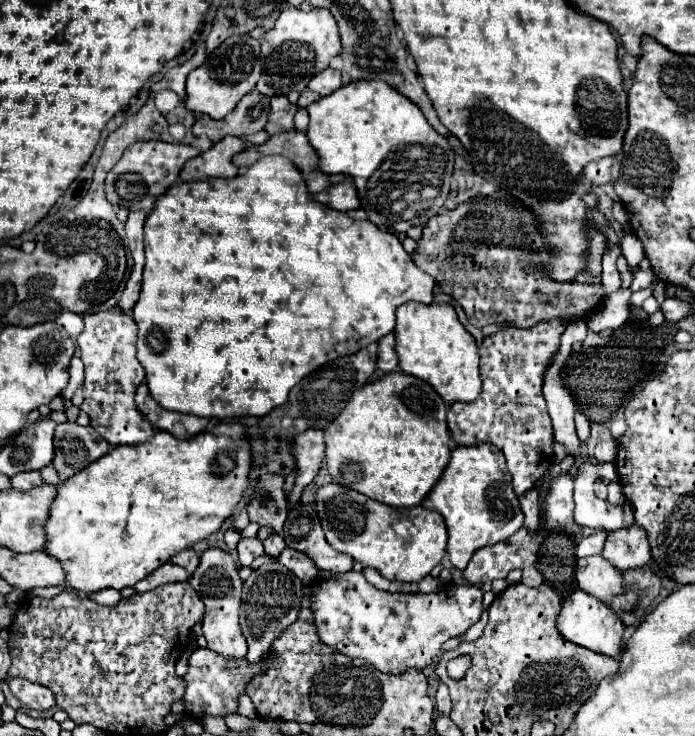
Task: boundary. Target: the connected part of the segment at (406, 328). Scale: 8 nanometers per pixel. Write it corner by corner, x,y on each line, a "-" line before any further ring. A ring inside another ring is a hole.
407,302
397,308
397,326
395,326
395,352
399,356
399,368
409,374
431,384
437,394
447,402
473,402
481,392
481,376
479,376
479,354
475,338
463,328
457,318
457,312
451,304
419,304

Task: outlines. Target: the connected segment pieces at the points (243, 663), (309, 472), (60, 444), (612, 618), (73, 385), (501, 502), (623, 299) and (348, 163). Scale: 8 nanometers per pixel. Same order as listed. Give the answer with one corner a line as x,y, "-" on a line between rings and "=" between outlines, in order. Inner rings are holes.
199,648
189,658
189,672
185,674
185,712
189,716
201,718
203,714
227,716
237,710
237,696
245,690
245,682
261,670
261,664
249,664
247,660
223,658
207,648
=
305,430
295,438
293,444
295,450
295,466
297,466
297,476
293,488
287,492
287,502
289,506
297,504
301,500
301,492
305,490
307,484
313,482
317,476
321,462
325,458
325,442
323,442
323,432
321,430
=
77,422
59,424
55,430
55,458
53,466
59,472
61,480
75,476
83,468
87,468
97,458
105,456
111,450
109,442
91,426
79,426
=
579,588
573,590
573,596
563,598
563,604
557,616
557,630
565,640
577,646
583,646
587,650
593,650
597,654
605,654
611,658
617,658
621,654
621,640
623,640
625,626
613,612
609,612
609,608
601,600
585,594
=
73,358
71,360
71,378
69,378
69,386
63,390
63,398
65,400
71,400
73,398
73,394
77,392
77,388
83,384
83,362
81,362
81,358
=
489,444
471,448
457,446
451,452
449,466
445,468
441,480
421,502
423,508
439,512
447,524
447,552
453,568
465,570
473,552
507,540
523,526
519,498
515,496
511,482
505,480
507,476
501,468
501,462
497,462
495,450
=
619,289
607,296
603,308
593,314
593,318
587,322
587,326
593,332
601,332
605,328
619,328
628,321
629,311
627,308
632,291
630,289
=
359,80
309,104
307,112
311,118
307,138
319,156
321,172
353,176
361,208
373,224
379,228
393,228
395,232
407,232
411,226
423,226
431,216
439,214
449,196
455,154
447,138
431,128
423,112
409,98
383,80

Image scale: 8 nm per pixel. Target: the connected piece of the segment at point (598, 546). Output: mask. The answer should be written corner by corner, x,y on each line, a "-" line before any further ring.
603,530
581,538
581,542
576,545
575,556
583,558
583,556
591,556
591,554
601,554
605,538
607,538
607,534

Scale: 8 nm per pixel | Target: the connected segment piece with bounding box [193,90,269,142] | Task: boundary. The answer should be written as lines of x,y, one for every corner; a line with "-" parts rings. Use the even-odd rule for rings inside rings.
257,90
249,92
225,120
211,120
199,116
193,124
193,136
207,136
211,142
219,142
225,136
249,136
263,130
269,116
269,98

